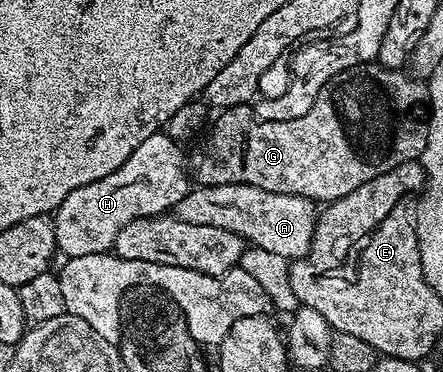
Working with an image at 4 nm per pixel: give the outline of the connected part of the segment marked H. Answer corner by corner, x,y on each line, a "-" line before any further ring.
166,132
149,136
145,144
140,144
137,152
109,176
77,188
61,200
59,207
53,211
55,224
55,248
64,259
77,256
106,254
117,240
117,232
134,218
153,218
168,213
188,192
193,189
185,154

